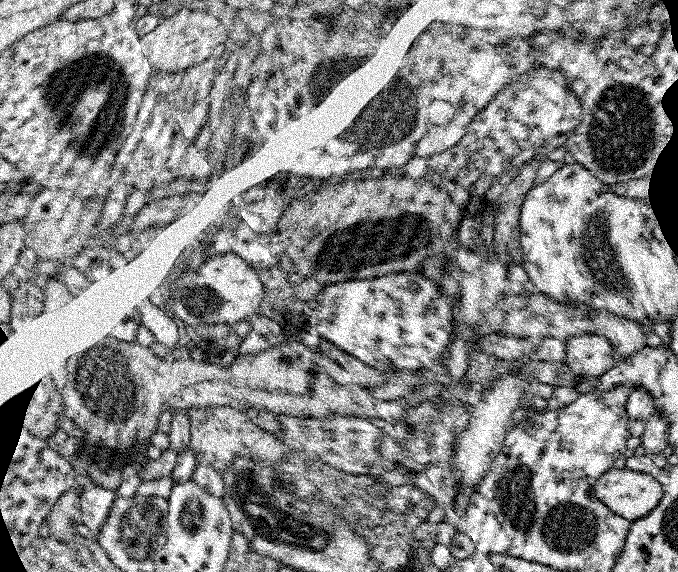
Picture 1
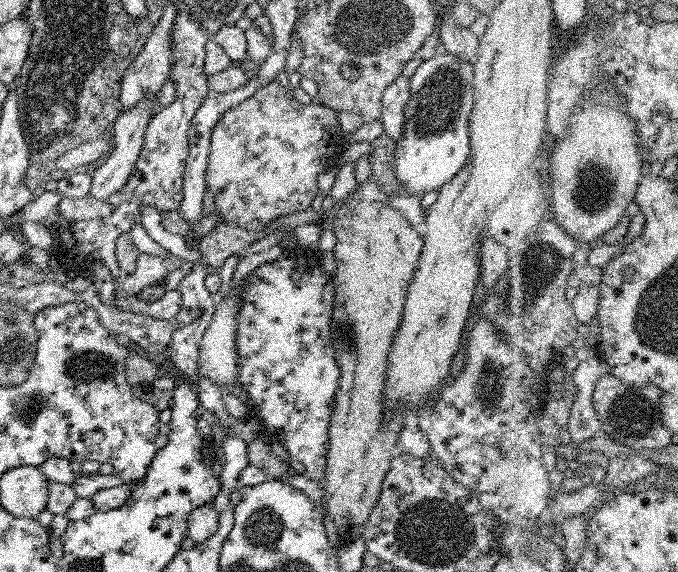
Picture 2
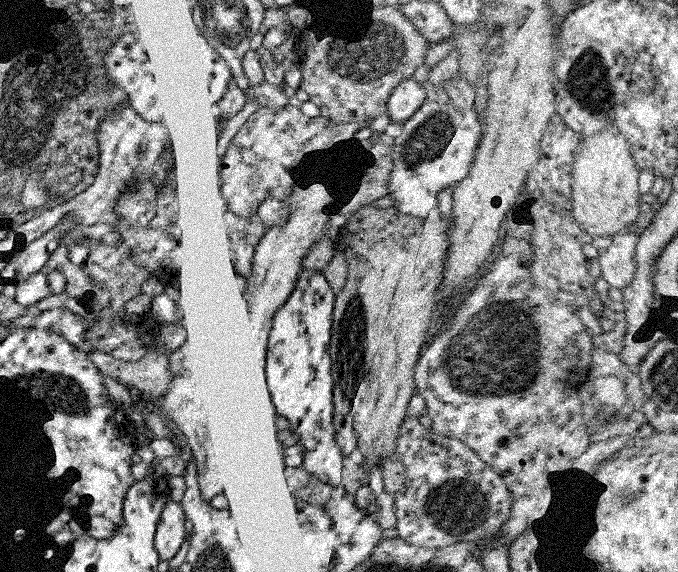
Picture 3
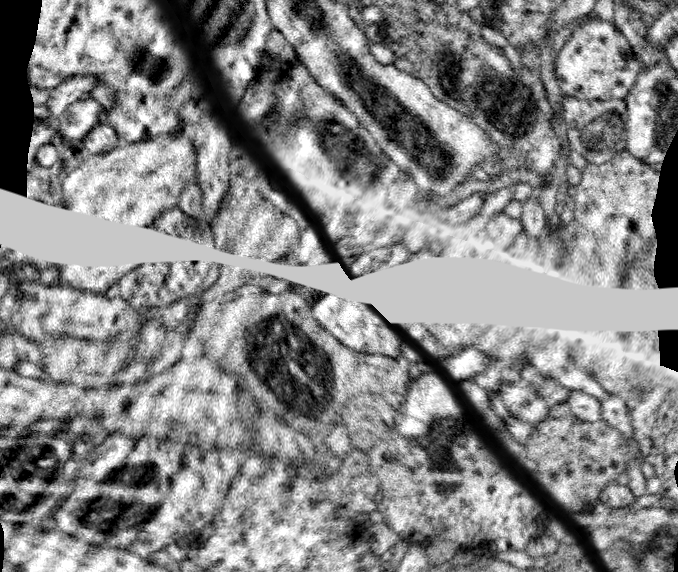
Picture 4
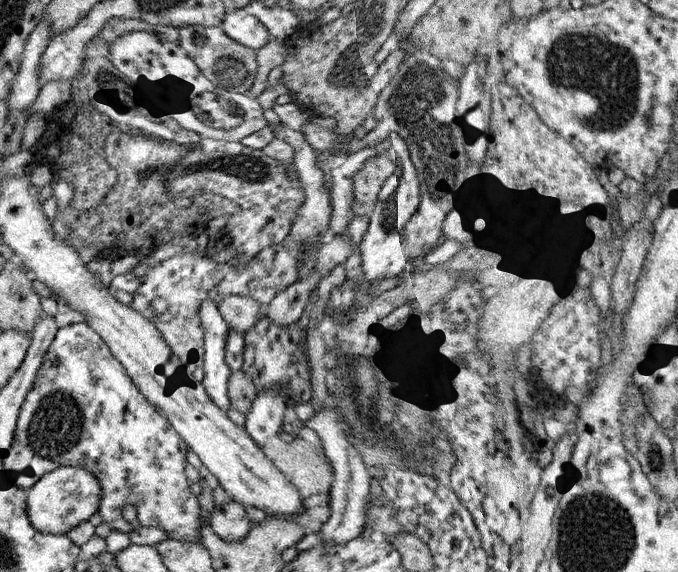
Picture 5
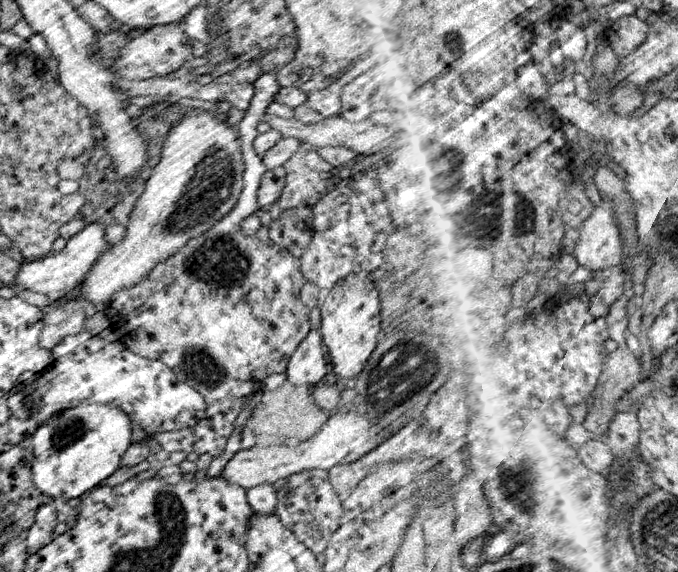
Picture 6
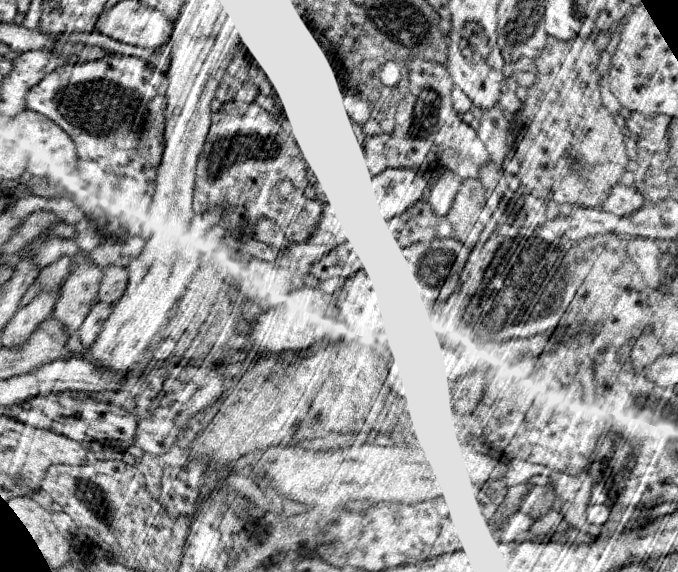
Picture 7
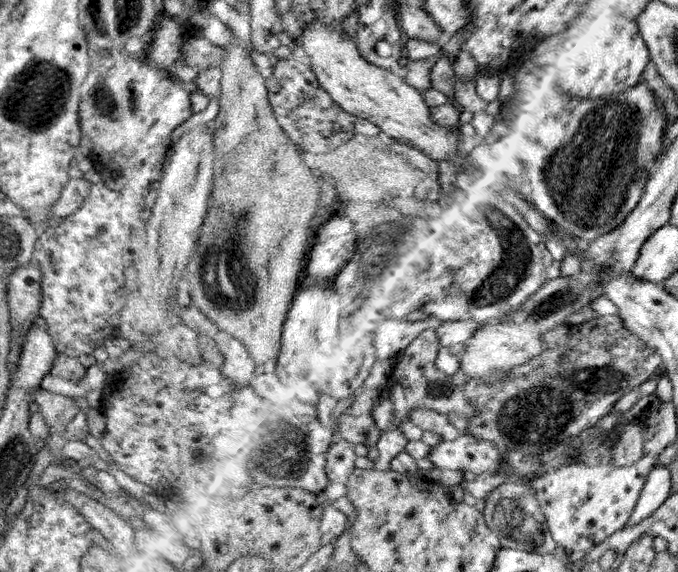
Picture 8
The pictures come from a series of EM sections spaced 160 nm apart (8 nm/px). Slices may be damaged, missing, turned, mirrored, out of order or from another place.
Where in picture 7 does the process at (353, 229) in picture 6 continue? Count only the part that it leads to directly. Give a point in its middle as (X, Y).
(418, 223)

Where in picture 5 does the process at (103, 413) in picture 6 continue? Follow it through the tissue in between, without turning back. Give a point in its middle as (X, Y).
(68, 496)

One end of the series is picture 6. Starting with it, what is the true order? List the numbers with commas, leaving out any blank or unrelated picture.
6, 4, 8, 7, 5, 1, 3, 2

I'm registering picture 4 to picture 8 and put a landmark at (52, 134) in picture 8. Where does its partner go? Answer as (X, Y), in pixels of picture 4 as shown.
(130, 569)

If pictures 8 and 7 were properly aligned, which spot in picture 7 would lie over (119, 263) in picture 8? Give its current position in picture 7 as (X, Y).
(378, 507)

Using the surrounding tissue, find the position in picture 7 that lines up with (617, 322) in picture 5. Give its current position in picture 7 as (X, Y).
(447, 558)

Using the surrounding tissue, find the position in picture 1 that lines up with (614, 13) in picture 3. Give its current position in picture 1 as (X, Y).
(13, 143)

